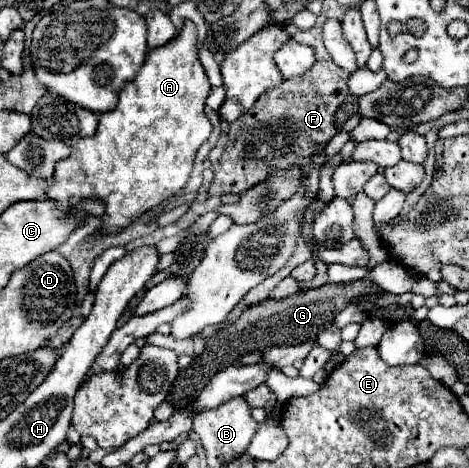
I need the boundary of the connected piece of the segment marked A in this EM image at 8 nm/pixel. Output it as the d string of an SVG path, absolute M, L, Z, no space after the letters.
M185 21L183 29L167 45L151 49L139 75L131 83L125 83L119 93L119 103L115 111L105 111L99 115L97 135L75 143L71 155L55 165L53 187L47 191L47 197L59 201L59 207L65 211L79 211L77 201L81 197L99 197L107 211L103 215L101 231L113 233L121 227L127 227L145 211L157 207L177 191L185 187L191 177L193 161L197 149L211 135L211 123L205 115L205 99L211 93L211 83L199 61L197 49L197 29L193 21Z

